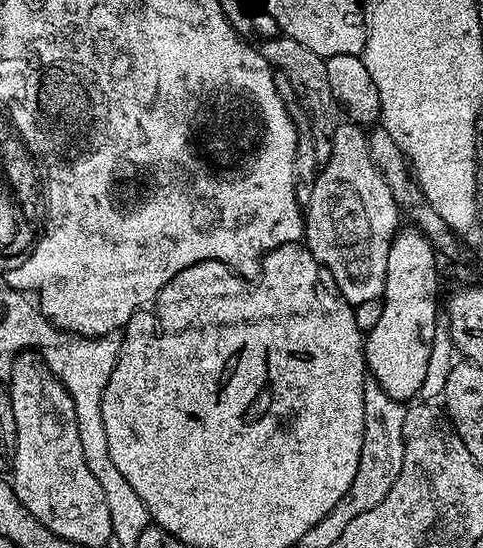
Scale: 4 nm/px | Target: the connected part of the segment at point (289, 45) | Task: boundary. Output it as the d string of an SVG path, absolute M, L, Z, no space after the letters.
M278 33L275 38L264 39L260 43L259 49L263 60L267 64L276 68L283 76L287 76L291 87L294 89L294 98L298 98L302 108L309 117L309 129L313 132L313 143L315 144L315 156L318 163L324 164L329 159L331 144L329 139L333 136L333 110L335 111L335 99L331 92L331 83L327 81L327 64L311 48L299 44L299 40L291 40L291 36Z

